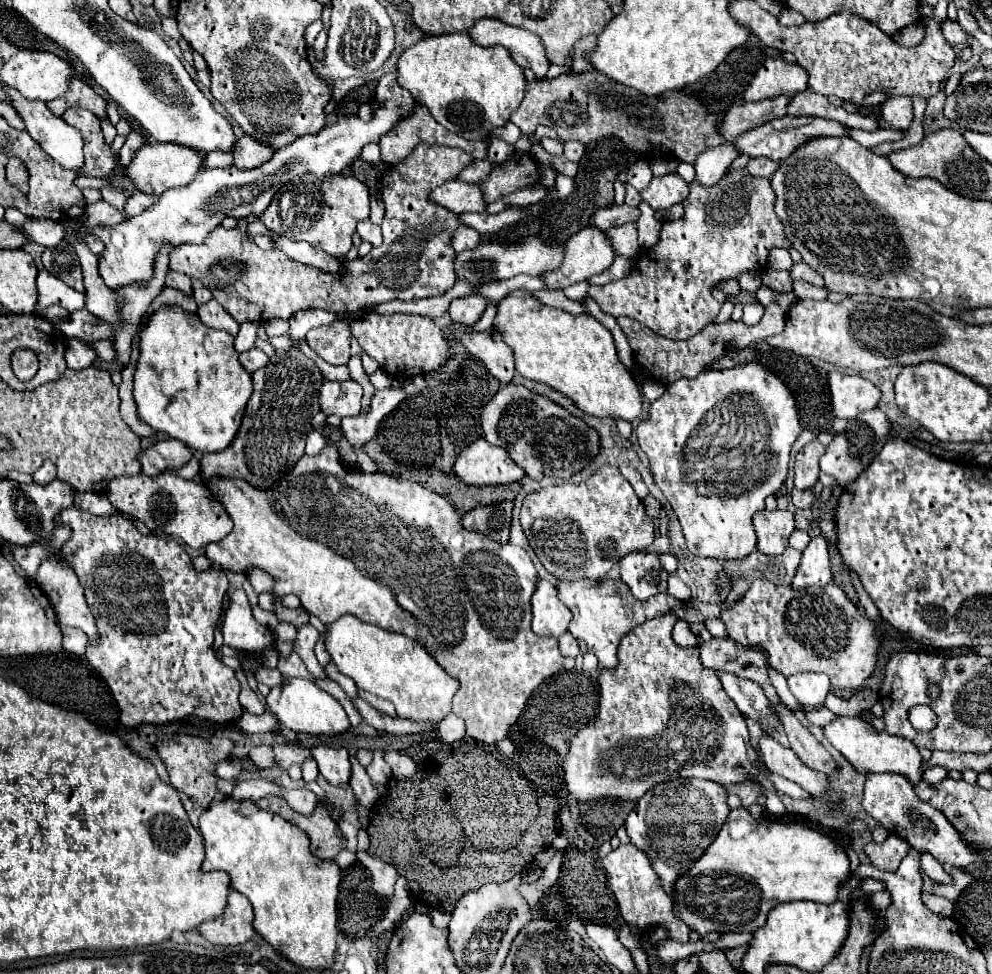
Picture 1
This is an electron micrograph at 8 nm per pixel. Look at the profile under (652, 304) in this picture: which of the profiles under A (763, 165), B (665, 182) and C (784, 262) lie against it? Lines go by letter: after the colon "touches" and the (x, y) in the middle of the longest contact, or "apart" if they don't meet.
A: touches (755, 176)
B: touches (687, 194)
C: touches (771, 250)

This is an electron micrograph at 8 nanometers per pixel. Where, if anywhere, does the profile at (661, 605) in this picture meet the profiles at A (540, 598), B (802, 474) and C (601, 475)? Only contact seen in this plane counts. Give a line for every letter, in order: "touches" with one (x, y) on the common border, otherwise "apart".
A: touches (566, 606)
B: apart
C: touches (583, 578)

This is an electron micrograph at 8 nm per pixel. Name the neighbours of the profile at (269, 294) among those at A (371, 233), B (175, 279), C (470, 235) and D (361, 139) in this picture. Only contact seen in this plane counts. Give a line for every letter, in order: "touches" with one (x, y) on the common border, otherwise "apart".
A: touches (381, 238)
B: touches (181, 272)
C: touches (460, 227)
D: touches (197, 243)

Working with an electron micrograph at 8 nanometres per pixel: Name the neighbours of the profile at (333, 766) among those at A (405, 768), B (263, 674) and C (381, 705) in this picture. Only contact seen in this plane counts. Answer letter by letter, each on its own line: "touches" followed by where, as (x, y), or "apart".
A: apart
B: apart
C: apart

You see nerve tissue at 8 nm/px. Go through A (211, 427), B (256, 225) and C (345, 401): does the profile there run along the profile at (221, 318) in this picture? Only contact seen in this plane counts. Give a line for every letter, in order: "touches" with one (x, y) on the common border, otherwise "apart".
A: touches (213, 328)
B: apart
C: apart

